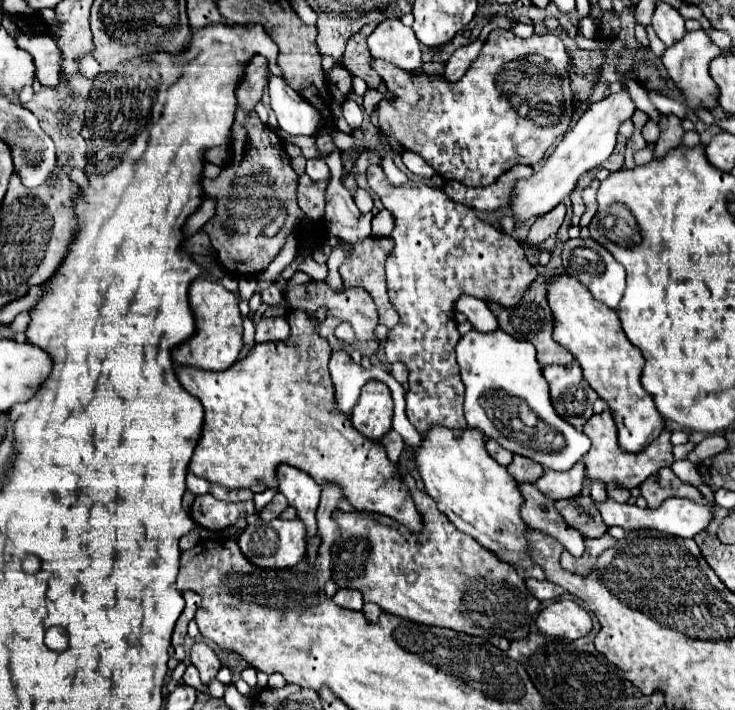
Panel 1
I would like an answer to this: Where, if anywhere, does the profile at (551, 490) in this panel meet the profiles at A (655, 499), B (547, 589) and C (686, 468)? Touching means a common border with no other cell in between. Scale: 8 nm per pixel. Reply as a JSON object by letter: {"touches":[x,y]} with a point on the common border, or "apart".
{"A":"apart","B":"apart","C":"apart"}

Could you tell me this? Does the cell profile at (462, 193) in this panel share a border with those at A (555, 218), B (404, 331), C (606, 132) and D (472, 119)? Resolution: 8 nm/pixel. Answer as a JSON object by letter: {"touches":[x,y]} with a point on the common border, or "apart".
{"A":"apart","B":{"touches":[458,201]},"C":{"touches":[515,187]},"D":{"touches":[502,174]}}

